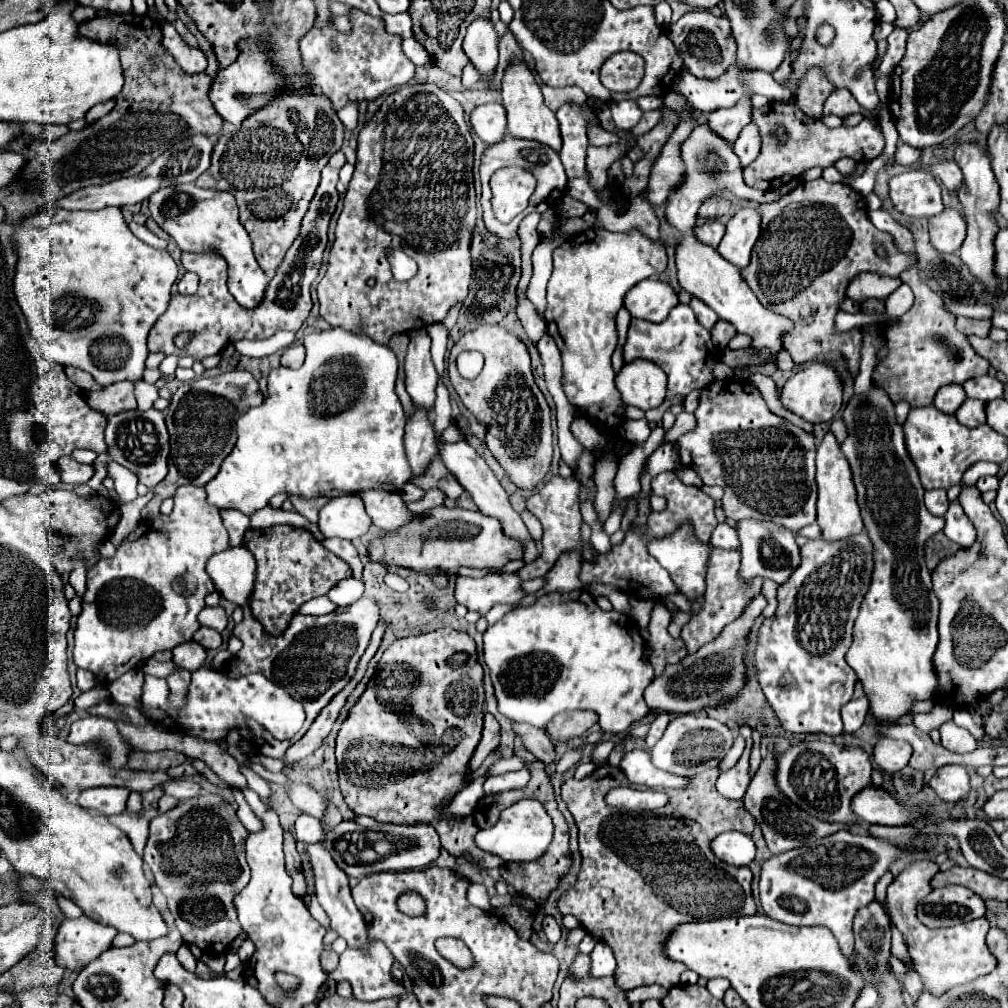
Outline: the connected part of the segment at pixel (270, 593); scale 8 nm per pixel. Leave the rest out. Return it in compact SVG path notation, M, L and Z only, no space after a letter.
M273 525L267 529L249 529L243 537L243 545L257 561L257 579L249 607L253 617L273 635L279 635L287 627L301 603L327 595L341 579L351 577L351 567L301 527Z

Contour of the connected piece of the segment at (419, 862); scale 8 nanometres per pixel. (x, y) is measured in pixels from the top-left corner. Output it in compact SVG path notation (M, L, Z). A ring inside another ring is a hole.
M301 815L295 821L295 837L303 843L317 843L325 839L329 853L333 855L335 863L347 873L347 877L361 879L371 873L383 871L409 871L409 869L423 869L431 865L441 851L439 835L431 825L377 825L373 829L363 829L353 821L343 821L327 835L321 831L321 819L311 815Z

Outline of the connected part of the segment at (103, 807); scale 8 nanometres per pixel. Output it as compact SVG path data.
M93 787L93 789L81 791L77 803L85 809L95 809L95 811L103 813L105 817L109 817L109 815L119 815L119 813L125 811L127 797L129 797L127 789Z

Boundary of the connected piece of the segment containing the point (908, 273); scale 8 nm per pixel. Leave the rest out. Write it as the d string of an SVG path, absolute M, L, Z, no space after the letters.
M885 209L869 211L871 223L879 231L887 231L893 235L893 243L899 245L903 253L911 253L915 257L915 265L907 267L899 277L907 283L915 293L915 305L899 317L899 325L891 327L891 353L883 359L873 371L873 383L881 387L889 397L899 403L905 401L911 407L931 405L939 387L949 383L963 383L967 379L985 375L989 371L989 363L975 353L967 335L955 327L955 315L949 313L943 305L943 299L931 291L919 277L919 257L915 249L913 233L895 223L895 219Z

